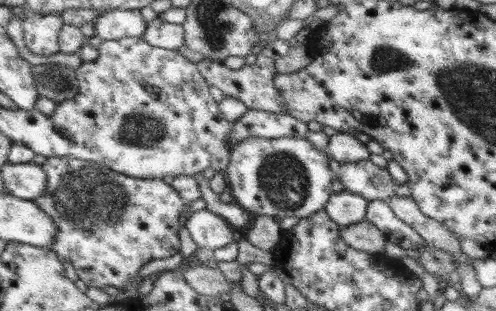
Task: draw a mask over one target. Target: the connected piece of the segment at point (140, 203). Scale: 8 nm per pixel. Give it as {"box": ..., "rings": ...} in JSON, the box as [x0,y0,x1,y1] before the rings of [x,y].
{"box":[36,157,187,290],"rings":[[[76,157],[47,158],[43,166],[48,172],[48,191],[38,197],[36,203],[55,218],[60,228],[53,250],[61,259],[72,261],[79,278],[89,287],[104,290],[113,286],[123,290],[127,283],[140,276],[146,263],[168,259],[183,251],[180,231],[184,226],[182,218],[187,202],[174,185],[160,178],[130,177],[110,169],[108,165],[82,161]]]}

